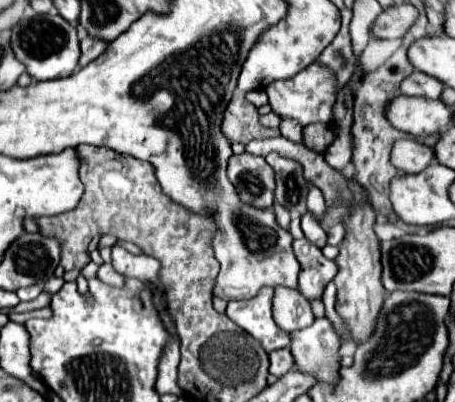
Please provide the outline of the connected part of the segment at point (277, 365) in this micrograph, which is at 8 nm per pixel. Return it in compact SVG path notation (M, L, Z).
M280 348L270 352L270 374L274 376L284 376L294 368L294 358L290 354L290 348Z

